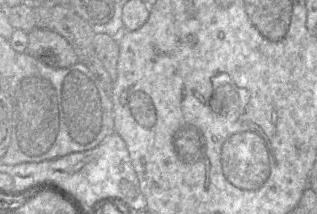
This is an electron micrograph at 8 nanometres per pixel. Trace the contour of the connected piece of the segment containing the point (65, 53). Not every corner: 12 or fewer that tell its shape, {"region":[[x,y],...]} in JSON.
{"region":[[28,32],[26,52],[51,67],[79,61],[63,36]]}

